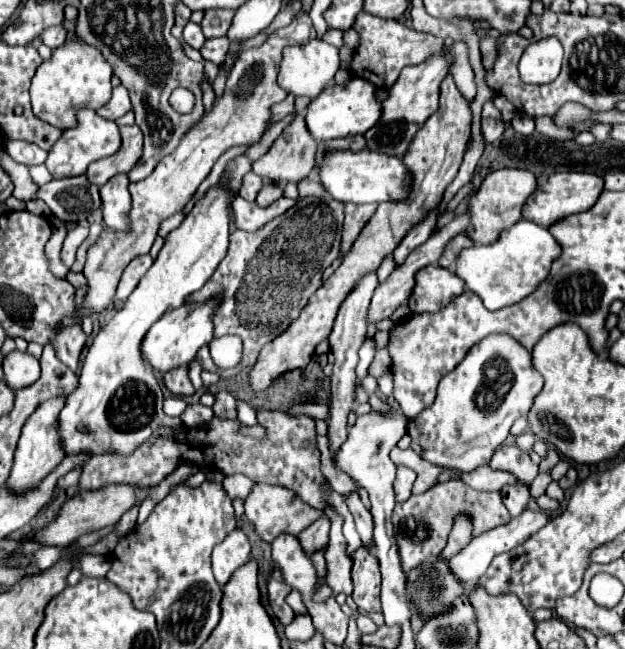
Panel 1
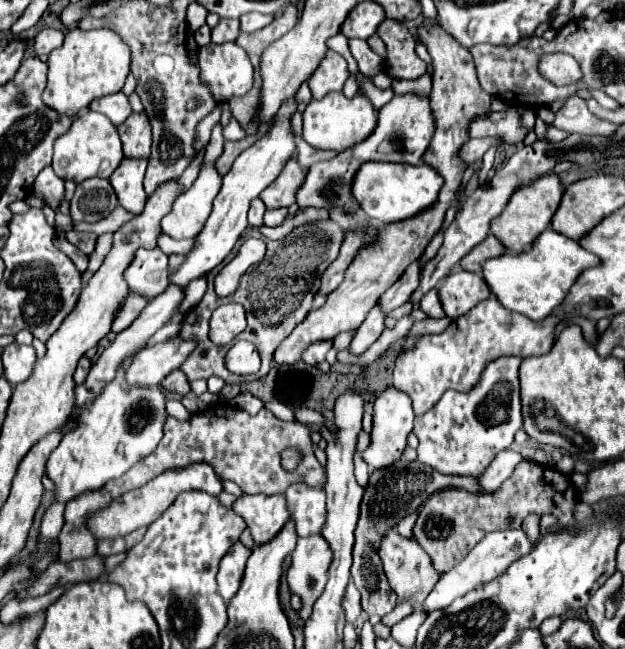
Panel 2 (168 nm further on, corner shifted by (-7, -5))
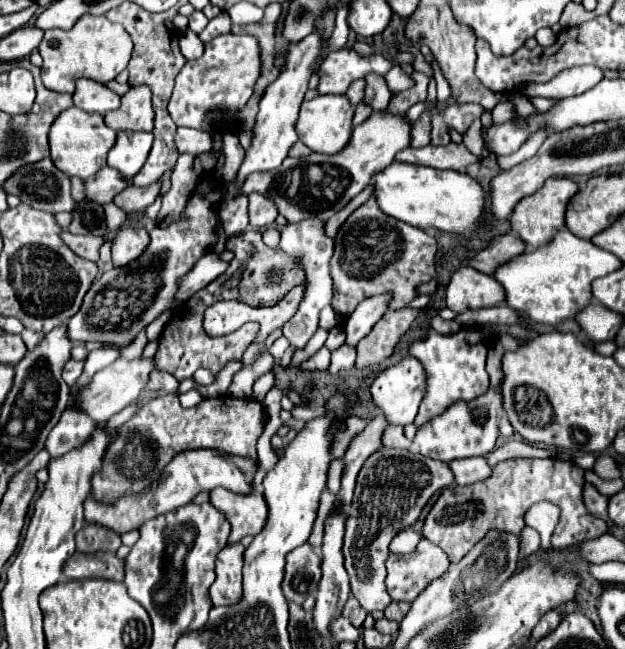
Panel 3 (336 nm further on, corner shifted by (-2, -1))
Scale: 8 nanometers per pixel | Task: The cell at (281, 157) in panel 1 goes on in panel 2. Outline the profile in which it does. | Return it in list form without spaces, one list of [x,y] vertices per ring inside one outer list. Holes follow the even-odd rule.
[[[296,157],[288,159],[280,177],[276,177],[276,181],[260,193],[260,199],[268,209],[290,207],[296,201],[296,189],[300,189],[300,185],[304,183],[304,173],[306,169],[300,167]]]

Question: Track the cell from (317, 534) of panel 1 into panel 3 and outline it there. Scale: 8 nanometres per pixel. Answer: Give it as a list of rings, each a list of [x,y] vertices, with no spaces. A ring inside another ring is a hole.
[[[309,543],[293,549],[287,555],[285,577],[283,577],[283,595],[287,601],[303,605],[303,601],[315,593],[321,579],[321,559],[311,549]]]

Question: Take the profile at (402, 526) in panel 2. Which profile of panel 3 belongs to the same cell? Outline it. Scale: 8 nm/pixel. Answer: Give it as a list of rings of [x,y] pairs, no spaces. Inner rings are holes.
[[[407,529],[407,531],[401,531],[395,539],[393,539],[393,543],[391,543],[391,547],[389,547],[389,551],[391,553],[395,553],[395,555],[409,555],[409,553],[413,553],[415,551],[415,547],[417,547],[417,543],[419,543],[419,533],[417,531],[413,531],[413,529]]]

